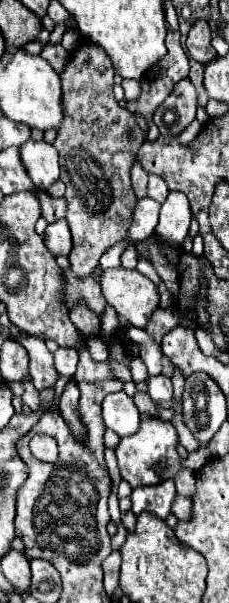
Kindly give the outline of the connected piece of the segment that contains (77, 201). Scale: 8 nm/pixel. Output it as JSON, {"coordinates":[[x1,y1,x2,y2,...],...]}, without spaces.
{"coordinates":[[81,37,79,49,73,51,61,73,65,125,57,131,53,145,59,151,61,181,67,185,67,221,73,235,73,253,69,261,71,271,79,279,85,279,99,265,99,257,127,235,137,205,129,169,145,135,135,115,119,107,113,97,113,75,115,71,105,49,85,37]]}

